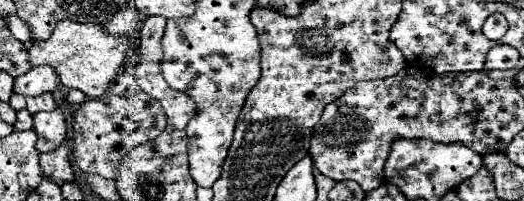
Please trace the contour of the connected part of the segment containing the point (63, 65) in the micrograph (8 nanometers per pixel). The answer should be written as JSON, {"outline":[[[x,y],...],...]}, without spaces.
{"outline":[[[63,19],[47,41],[35,41],[29,49],[29,61],[33,65],[51,65],[65,87],[83,91],[89,99],[99,99],[109,85],[119,77],[127,63],[127,47],[137,47],[137,39],[129,35],[111,35],[103,25],[75,23]]]}

